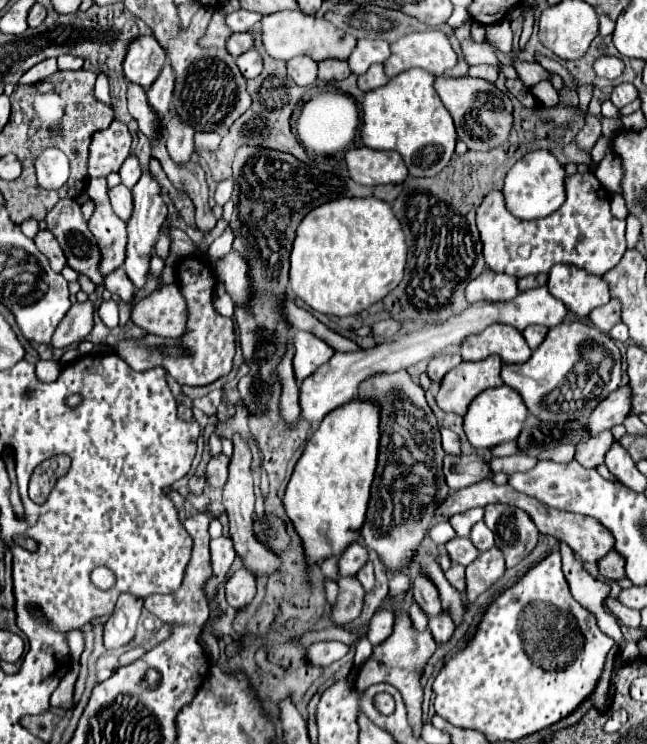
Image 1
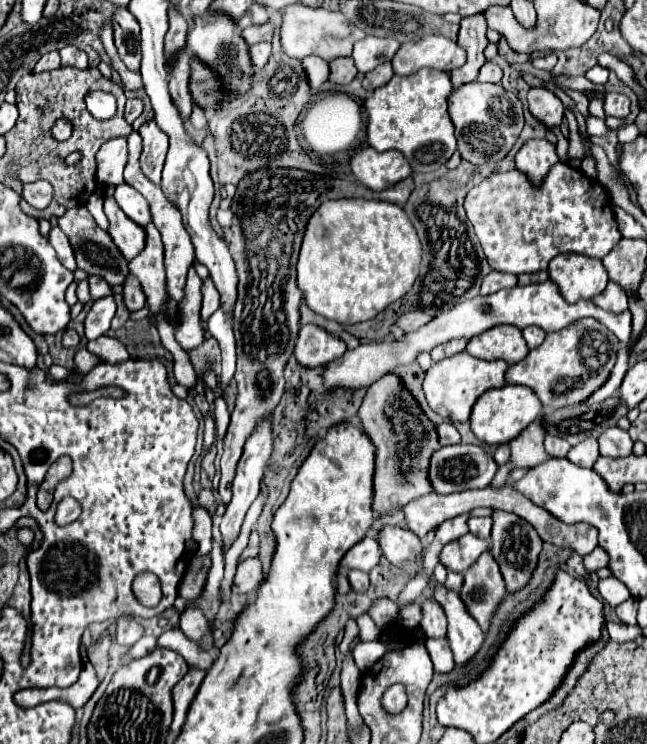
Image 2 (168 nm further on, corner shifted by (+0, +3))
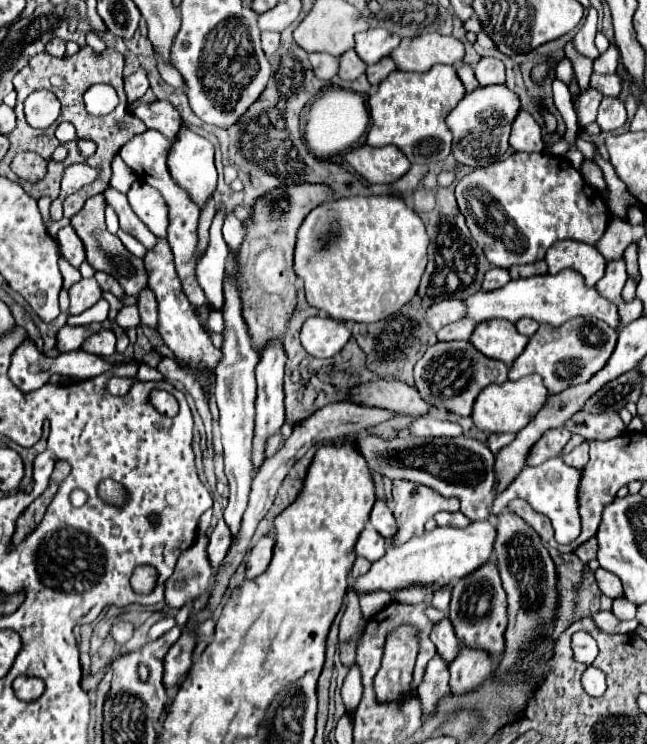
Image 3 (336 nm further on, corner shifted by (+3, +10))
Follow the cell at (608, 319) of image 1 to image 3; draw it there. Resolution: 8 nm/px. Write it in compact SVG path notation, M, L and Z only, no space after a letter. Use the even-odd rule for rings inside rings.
M619 259L619 261L613 261L613 263L607 263L607 269L605 269L605 275L603 279L595 285L595 289L599 291L601 297L607 297L609 301L613 301L615 305L621 303L621 289L627 281L627 273L625 273L625 261Z

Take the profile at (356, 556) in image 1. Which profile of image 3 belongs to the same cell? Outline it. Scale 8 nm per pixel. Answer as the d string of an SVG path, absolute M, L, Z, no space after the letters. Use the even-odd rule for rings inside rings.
M367 525L355 543L355 553L367 561L377 561L385 555L385 539Z

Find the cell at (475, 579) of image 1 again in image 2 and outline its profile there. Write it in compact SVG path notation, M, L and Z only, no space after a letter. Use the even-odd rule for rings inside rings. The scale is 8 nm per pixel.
M486 552L480 556L474 566L464 574L464 586L460 590L460 598L470 612L470 616L480 624L482 632L490 630L490 620L504 600L506 588L496 560Z

